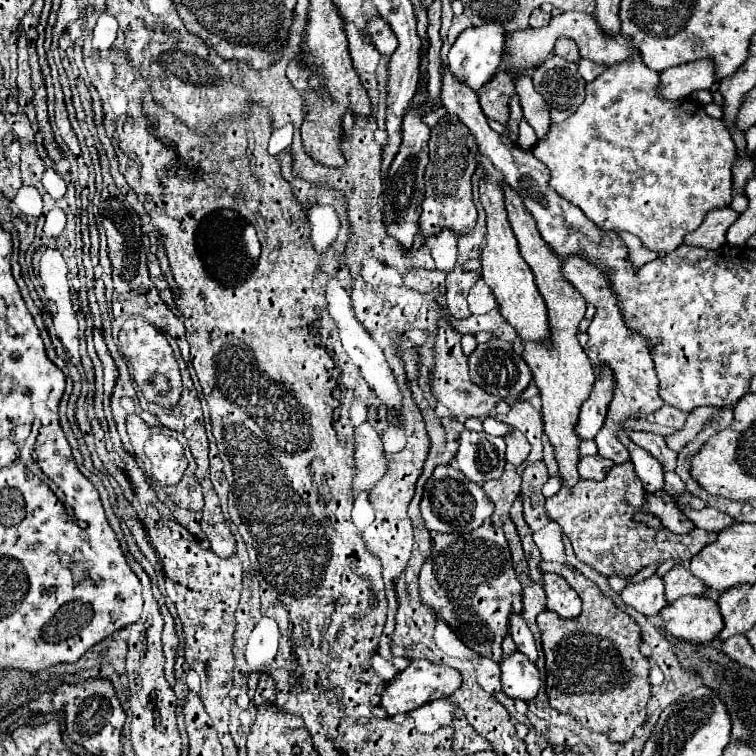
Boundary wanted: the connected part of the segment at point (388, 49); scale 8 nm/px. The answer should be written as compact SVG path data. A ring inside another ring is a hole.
M375 18L367 24L367 38L383 56L391 56L397 48L397 38L393 30L381 18Z

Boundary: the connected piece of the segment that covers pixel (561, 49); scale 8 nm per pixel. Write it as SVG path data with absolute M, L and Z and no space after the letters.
M559 38L559 42L555 42L555 48L553 48L555 54L567 58L569 62L579 62L581 60L581 54L579 54L579 48L575 46L575 42L571 42L569 38Z

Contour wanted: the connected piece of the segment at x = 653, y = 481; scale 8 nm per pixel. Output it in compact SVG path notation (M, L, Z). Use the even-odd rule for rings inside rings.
M624 429L619 430L617 436L619 436L623 445L629 448L635 472L639 474L639 478L643 478L643 484L647 486L647 492L661 490L663 488L663 466L647 450L631 441Z

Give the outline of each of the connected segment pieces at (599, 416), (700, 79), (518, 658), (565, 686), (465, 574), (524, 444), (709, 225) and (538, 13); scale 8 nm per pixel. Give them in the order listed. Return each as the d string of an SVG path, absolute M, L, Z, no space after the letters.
M605 368L597 374L593 390L581 406L581 414L575 426L575 434L579 436L579 440L593 440L601 430L607 414L607 404L611 402L611 388L613 388L613 378L609 368Z
M709 58L661 72L659 92L669 100L687 98L697 90L709 90L717 82L715 62Z
M517 650L501 658L499 668L501 668L501 686L509 698L521 698L527 702L537 696L537 690L541 686L539 670L525 654Z
M541 562L541 572L555 572L567 580L583 602L577 618L563 620L551 610L537 616L547 660L547 698L551 708L573 716L587 730L609 736L613 742L627 742L645 722L645 706L651 698L649 662L639 652L639 626L579 570L561 562Z
M485 522L469 534L437 534L419 572L419 592L423 602L455 630L465 646L483 658L499 662L511 602L515 594L521 594L503 530Z
M511 430L509 434L503 436L505 444L507 444L507 462L515 464L515 466L521 466L531 450L527 438L519 432L519 430Z
M729 206L711 210L711 214L707 214L703 226L699 226L699 230L687 234L685 244L705 248L705 250L721 248L725 244L725 232L737 220L737 216L739 214L733 212Z
M535 8L531 12L531 18L529 18L529 24L531 28L539 28L539 26L547 26L551 20L551 14L545 14L541 8Z

